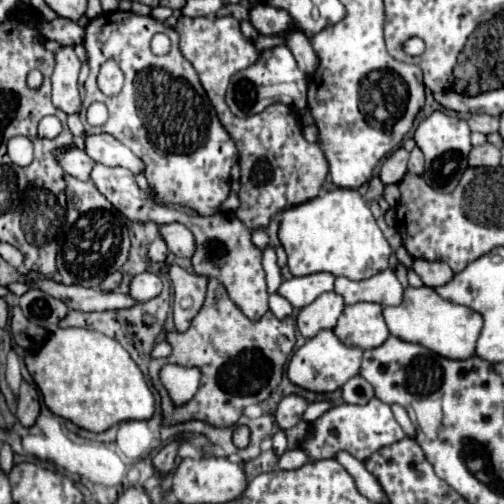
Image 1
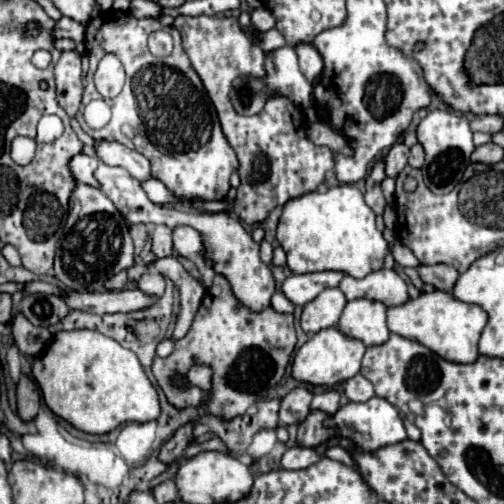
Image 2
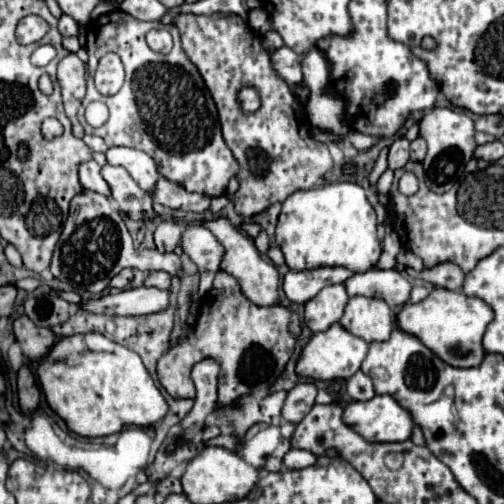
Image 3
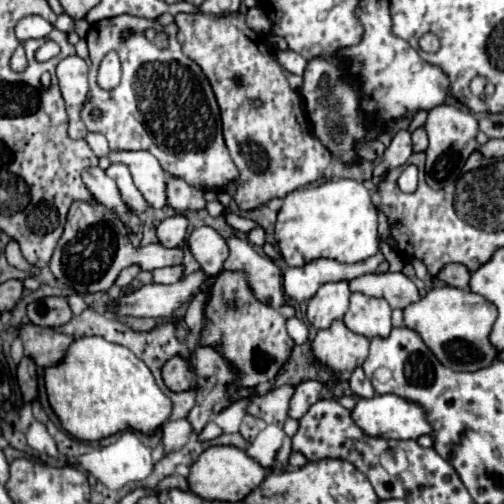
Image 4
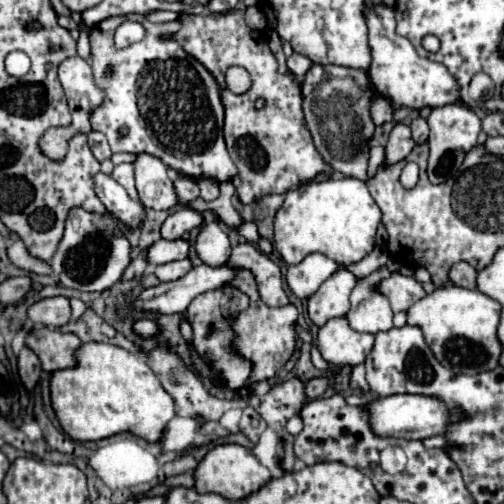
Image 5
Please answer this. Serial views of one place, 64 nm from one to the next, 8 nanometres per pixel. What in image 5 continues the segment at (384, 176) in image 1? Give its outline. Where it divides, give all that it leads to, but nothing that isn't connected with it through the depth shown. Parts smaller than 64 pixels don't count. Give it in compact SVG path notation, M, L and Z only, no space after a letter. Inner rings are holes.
M394 124L390 136L388 136L388 144L386 144L386 162L394 164L398 160L404 160L412 148L414 148L414 140L410 136L410 128L406 124Z

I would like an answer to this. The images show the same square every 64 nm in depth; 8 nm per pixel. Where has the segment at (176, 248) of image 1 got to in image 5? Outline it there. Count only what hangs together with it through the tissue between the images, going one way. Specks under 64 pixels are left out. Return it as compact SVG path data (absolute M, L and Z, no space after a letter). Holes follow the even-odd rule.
M216 222L206 224L198 238L196 238L196 252L208 266L222 266L228 262L228 256L232 254L230 238L220 230Z

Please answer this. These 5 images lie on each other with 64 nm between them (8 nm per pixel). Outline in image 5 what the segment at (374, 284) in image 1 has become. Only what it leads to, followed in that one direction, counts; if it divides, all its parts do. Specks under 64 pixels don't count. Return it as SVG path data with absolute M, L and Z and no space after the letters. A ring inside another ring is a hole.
M394 272L388 280L382 280L378 284L378 290L388 296L394 312L406 312L414 302L426 296L426 290L420 282L416 282L412 276L404 276Z

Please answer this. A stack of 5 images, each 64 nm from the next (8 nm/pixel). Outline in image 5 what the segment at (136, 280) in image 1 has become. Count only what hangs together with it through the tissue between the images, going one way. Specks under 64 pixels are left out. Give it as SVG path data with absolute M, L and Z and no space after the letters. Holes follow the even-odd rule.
M184 258L184 260L160 264L160 266L156 266L154 272L156 272L156 276L158 276L162 282L170 282L170 280L182 278L182 276L188 274L190 270L192 270L192 262L190 262L190 258Z

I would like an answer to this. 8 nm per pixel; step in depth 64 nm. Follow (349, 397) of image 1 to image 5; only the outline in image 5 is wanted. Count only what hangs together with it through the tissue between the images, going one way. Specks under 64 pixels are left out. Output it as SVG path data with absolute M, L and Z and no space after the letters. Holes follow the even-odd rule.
M358 364L358 366L354 366L352 368L352 382L354 382L354 386L358 386L360 390L368 390L368 382L366 382L366 378L364 378L364 364Z

